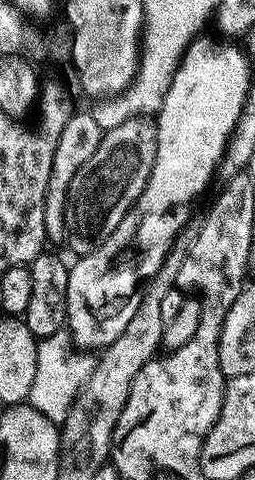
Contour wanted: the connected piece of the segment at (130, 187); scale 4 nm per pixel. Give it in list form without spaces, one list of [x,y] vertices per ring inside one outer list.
[[[128,116],[117,126],[107,127],[98,144],[98,152],[86,160],[74,180],[68,185],[68,203],[64,215],[68,221],[68,234],[72,238],[73,255],[83,256],[100,246],[122,224],[126,212],[142,196],[156,158],[156,122],[143,122],[143,117]]]

